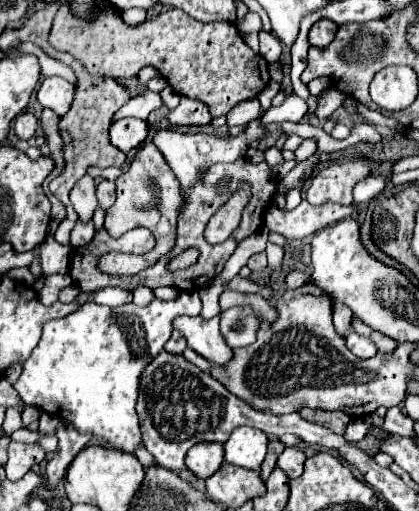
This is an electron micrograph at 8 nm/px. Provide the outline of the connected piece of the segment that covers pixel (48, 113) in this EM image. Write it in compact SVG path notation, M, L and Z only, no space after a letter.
M44 108L42 110L42 128L46 132L46 138L48 138L48 144L50 144L50 156L56 158L56 170L52 170L50 174L43 182L42 187L47 195L50 197L49 184L56 178L56 174L60 174L60 170L64 170L64 158L62 158L62 138L60 138L60 130L58 130L58 122L60 122L60 116L56 112L52 112L50 108Z

